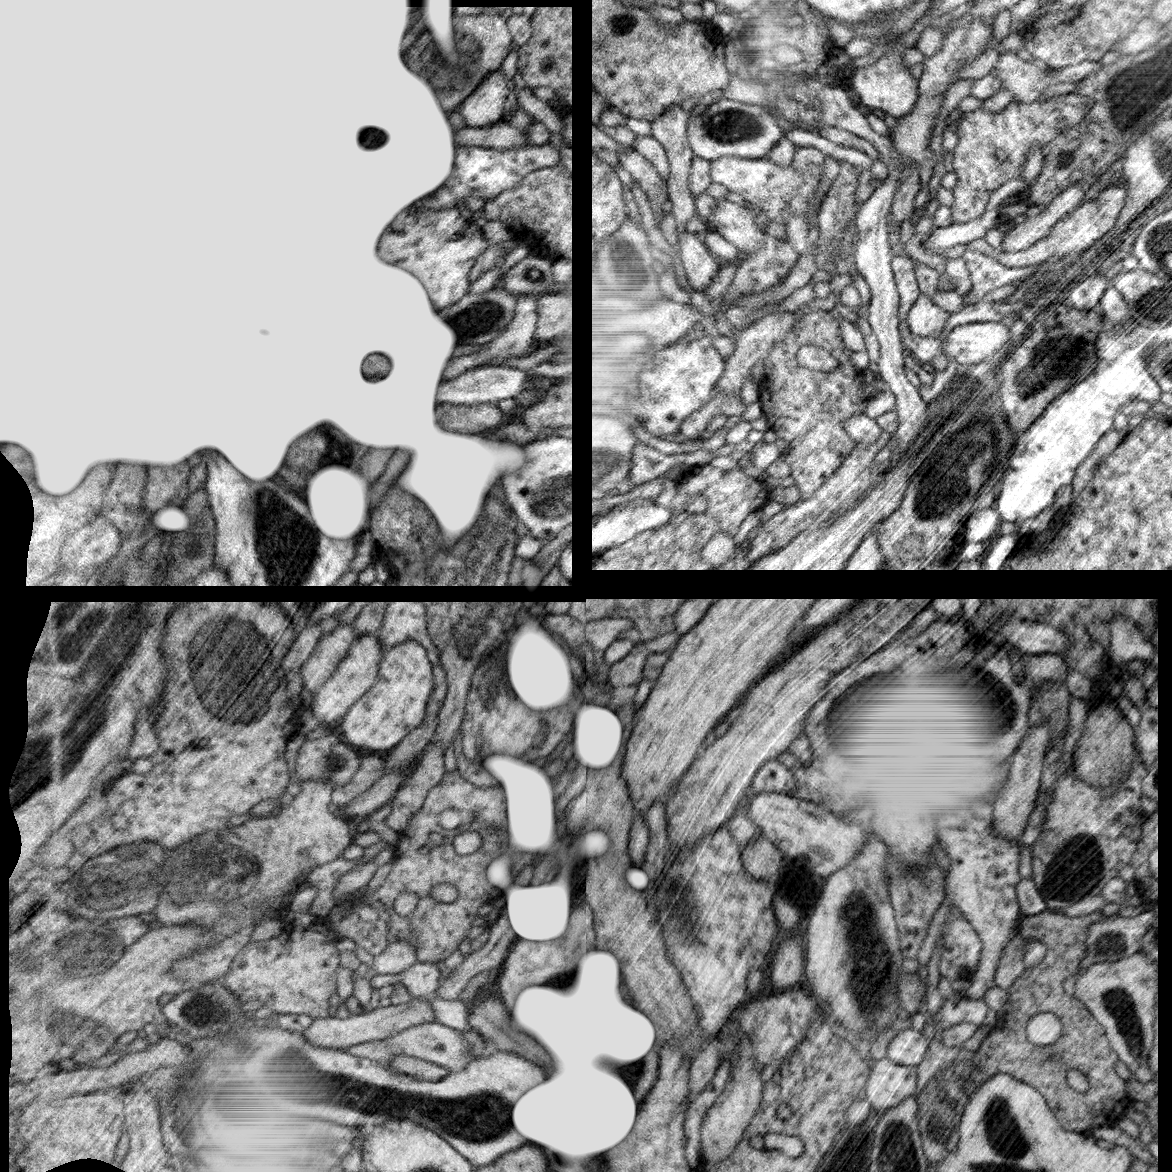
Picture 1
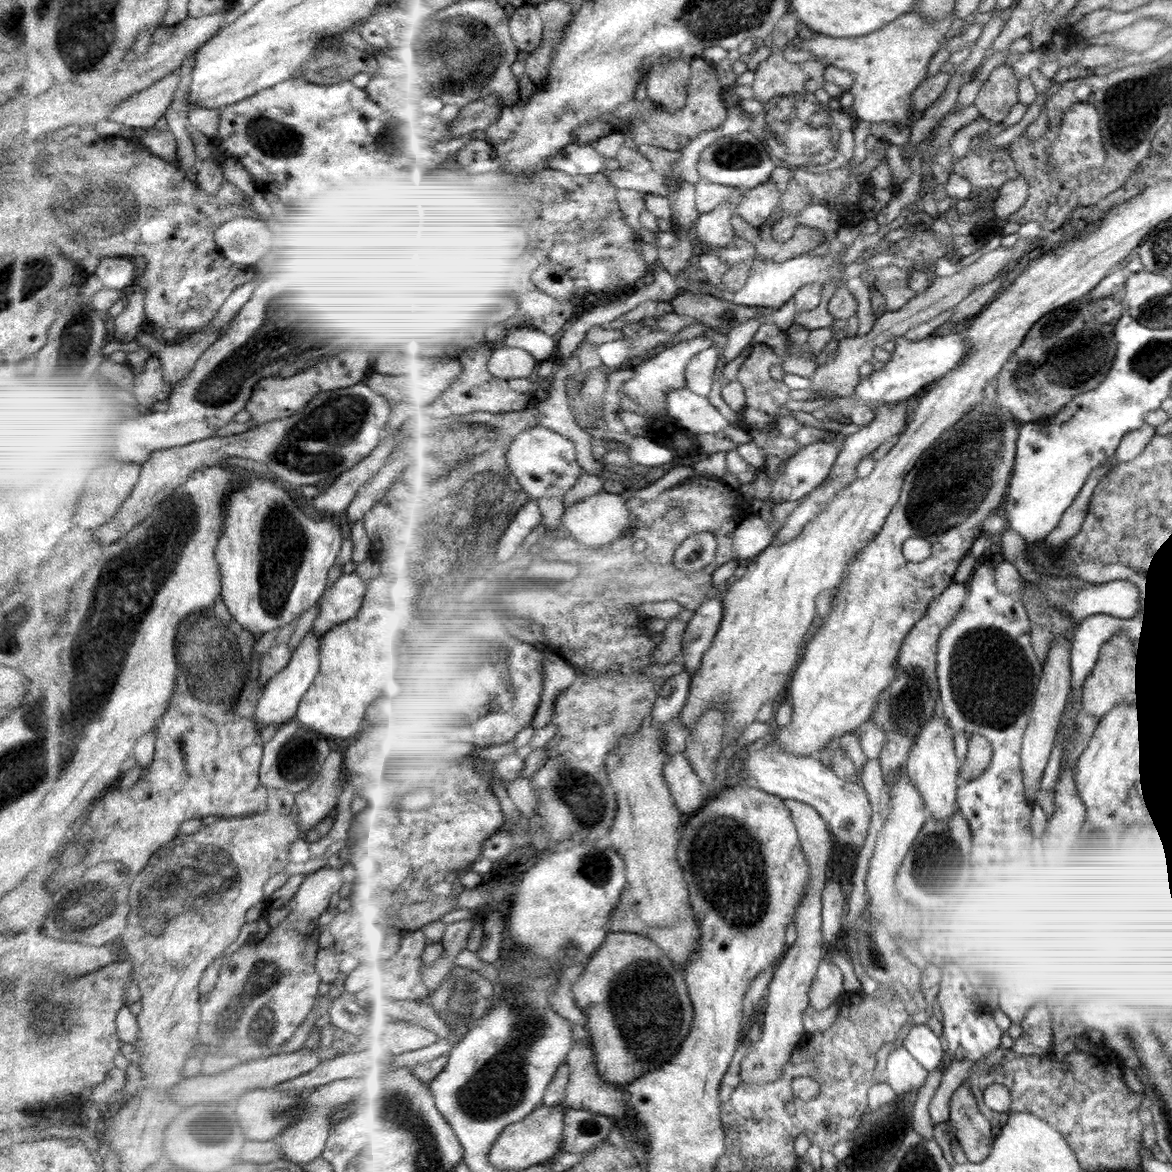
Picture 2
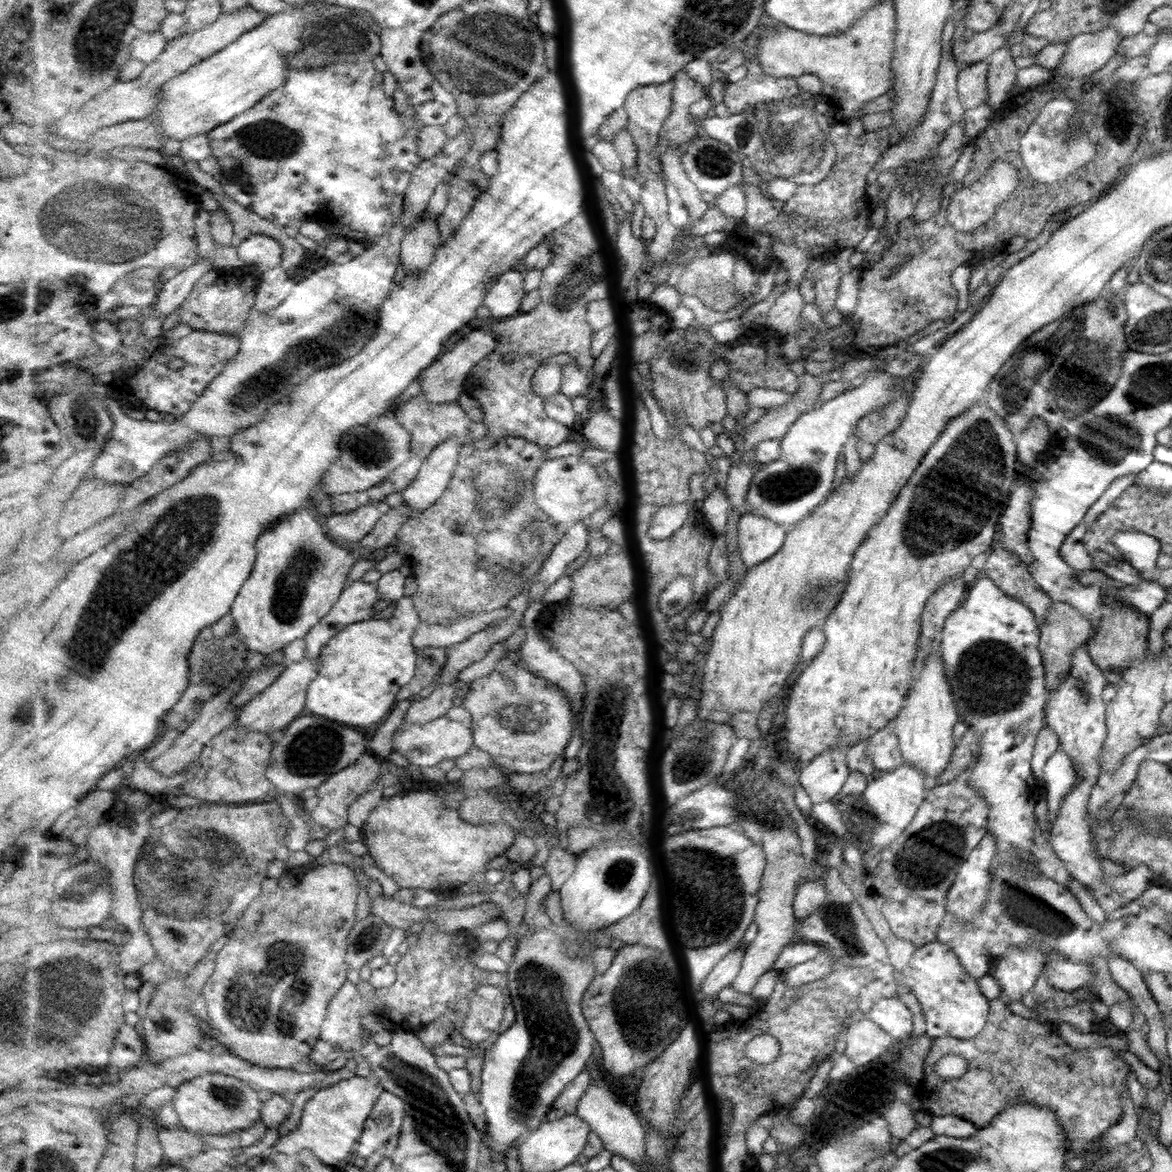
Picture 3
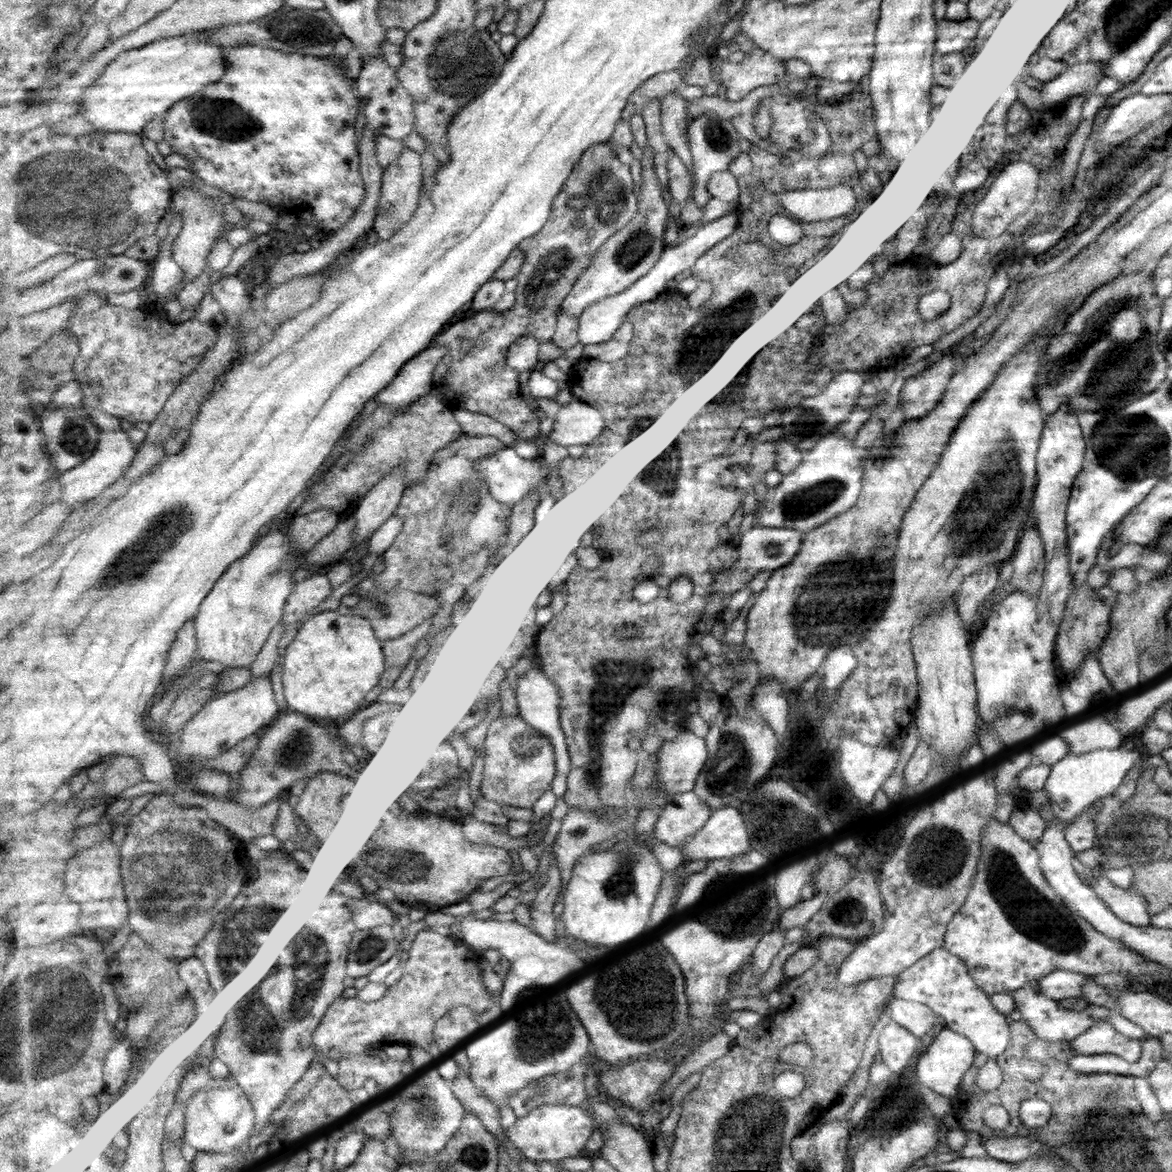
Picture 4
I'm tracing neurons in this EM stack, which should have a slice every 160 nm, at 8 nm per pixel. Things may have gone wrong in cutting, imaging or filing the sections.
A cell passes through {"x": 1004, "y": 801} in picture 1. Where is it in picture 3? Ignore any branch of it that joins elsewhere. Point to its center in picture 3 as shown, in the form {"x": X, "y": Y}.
{"x": 1065, "y": 630}

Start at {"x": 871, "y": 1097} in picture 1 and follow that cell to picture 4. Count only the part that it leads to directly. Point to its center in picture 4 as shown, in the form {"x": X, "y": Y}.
{"x": 896, "y": 1045}

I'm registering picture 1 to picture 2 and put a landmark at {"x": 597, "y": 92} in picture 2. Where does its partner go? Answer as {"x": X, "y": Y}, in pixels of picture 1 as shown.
{"x": 602, "y": 62}

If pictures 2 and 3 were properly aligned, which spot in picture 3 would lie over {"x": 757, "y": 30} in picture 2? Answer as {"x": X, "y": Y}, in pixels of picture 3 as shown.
{"x": 740, "y": 39}

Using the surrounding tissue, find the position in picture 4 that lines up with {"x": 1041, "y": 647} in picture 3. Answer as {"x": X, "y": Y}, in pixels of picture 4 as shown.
{"x": 1062, "y": 686}

